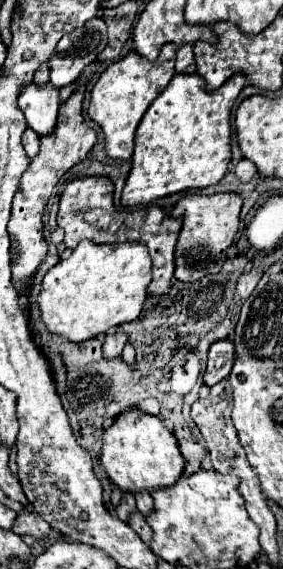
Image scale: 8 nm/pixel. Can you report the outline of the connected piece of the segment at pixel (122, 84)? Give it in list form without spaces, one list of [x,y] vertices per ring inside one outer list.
[[[166,43],[160,49],[160,55],[156,61],[148,61],[140,57],[138,53],[128,53],[126,57],[110,63],[106,71],[98,77],[92,99],[88,105],[88,117],[98,123],[104,131],[104,151],[108,157],[116,161],[128,161],[134,151],[134,131],[150,107],[150,103],[164,91],[168,81],[174,75],[174,55],[176,47],[172,43]]]

